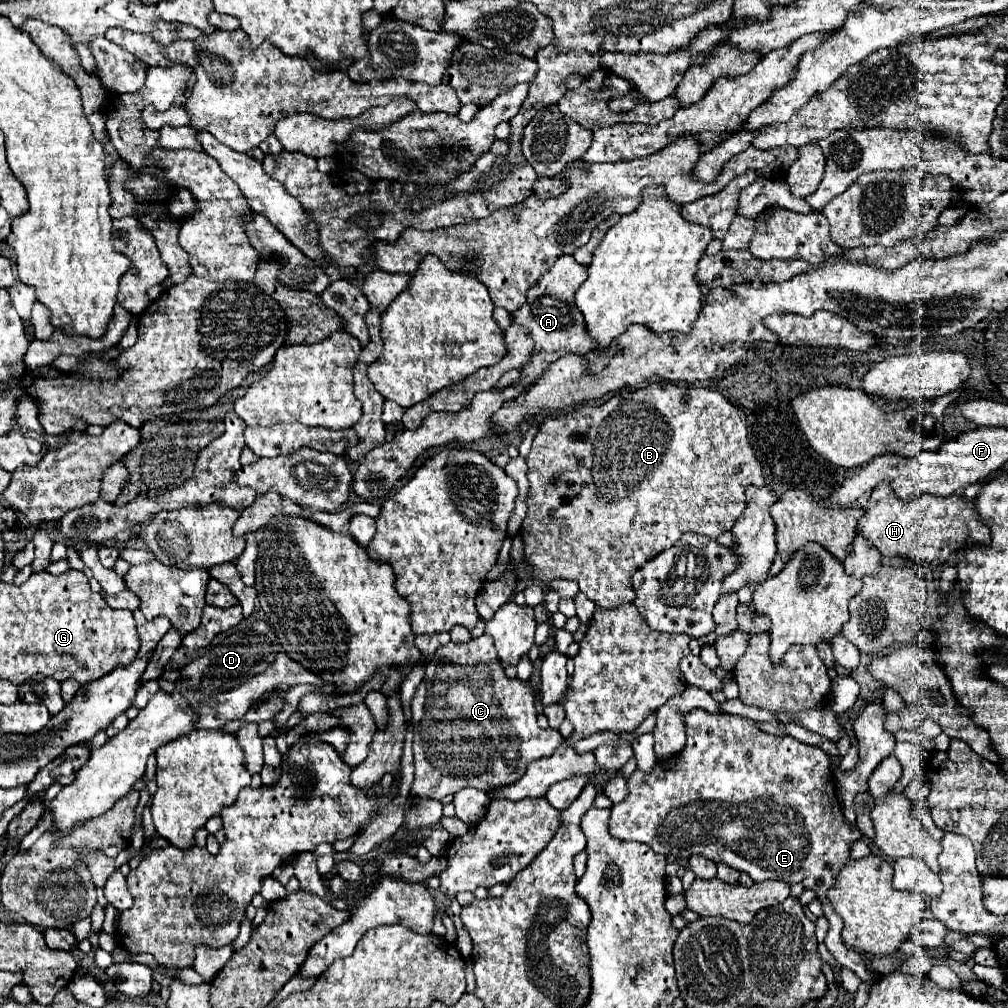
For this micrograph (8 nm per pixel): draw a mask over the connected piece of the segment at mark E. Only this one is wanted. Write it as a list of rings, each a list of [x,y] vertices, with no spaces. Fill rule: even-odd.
[[[692,709],[684,713],[684,729],[686,745],[680,753],[672,759],[658,761],[652,771],[636,769],[630,775],[630,795],[610,809],[610,833],[624,841],[646,843],[662,855],[704,855],[716,863],[722,861],[738,871],[746,871],[754,881],[780,879],[802,883],[806,889],[816,891],[824,905],[824,917],[830,921],[830,931],[824,939],[828,951],[840,967],[846,967],[862,981],[868,981],[870,973],[862,955],[844,945],[840,937],[842,919],[826,901],[826,891],[834,885],[834,877],[850,859],[850,845],[860,839],[858,827],[844,821],[842,807],[838,805],[830,757],[820,747],[806,745],[790,735],[770,735],[760,729],[758,721],[740,715]]]

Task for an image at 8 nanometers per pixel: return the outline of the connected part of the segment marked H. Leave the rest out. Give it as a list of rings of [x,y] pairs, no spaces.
[[[886,483],[878,485],[872,491],[866,505],[866,513],[862,521],[858,521],[856,531],[868,537],[880,553],[888,557],[910,557],[922,565],[928,565],[934,559],[944,563],[950,551],[962,549],[968,543],[990,545],[990,529],[986,529],[986,525],[978,521],[974,501],[966,499],[964,495],[932,497],[928,493],[910,501],[902,501],[900,497],[894,497],[894,489],[890,489],[890,485]]]

